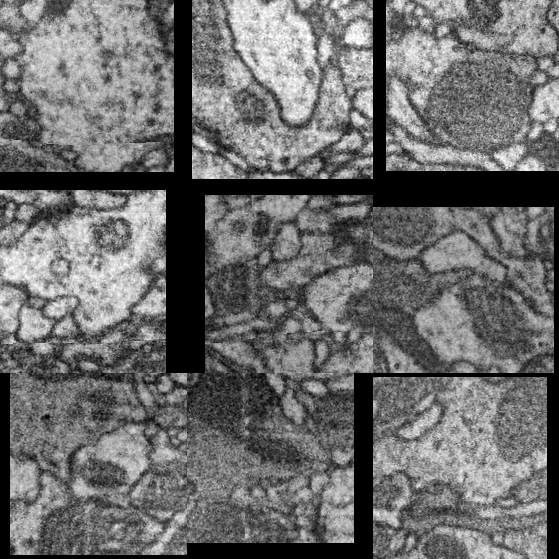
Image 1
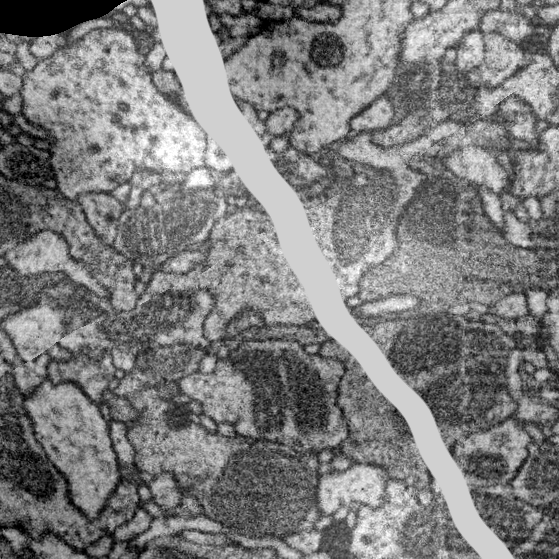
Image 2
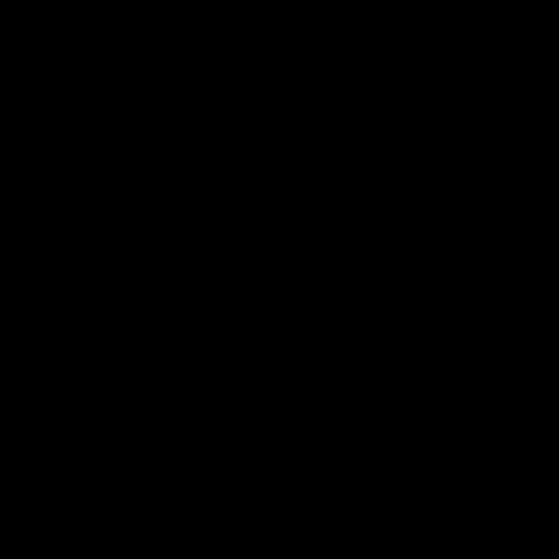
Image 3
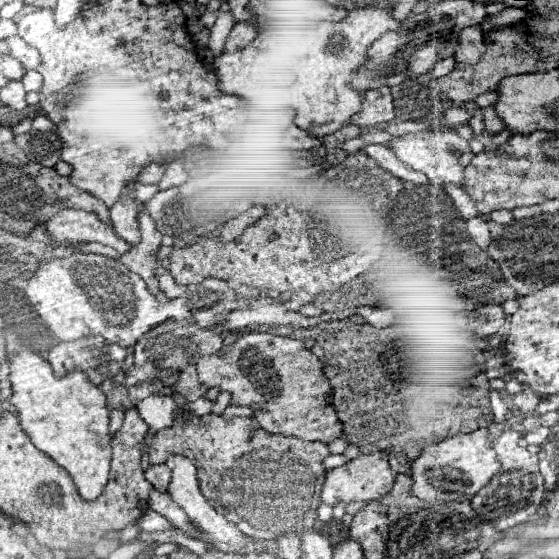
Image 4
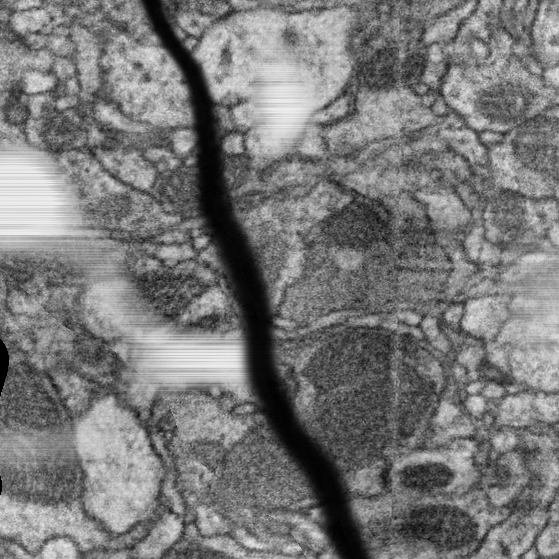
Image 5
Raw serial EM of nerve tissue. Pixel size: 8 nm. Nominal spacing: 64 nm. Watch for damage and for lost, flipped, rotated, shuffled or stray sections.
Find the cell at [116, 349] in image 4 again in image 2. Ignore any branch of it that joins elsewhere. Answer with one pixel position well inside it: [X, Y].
[94, 378]

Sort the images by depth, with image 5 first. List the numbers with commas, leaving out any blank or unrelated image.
5, 2, 1, 4

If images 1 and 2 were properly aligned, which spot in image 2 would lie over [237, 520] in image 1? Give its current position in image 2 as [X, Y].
[456, 335]

